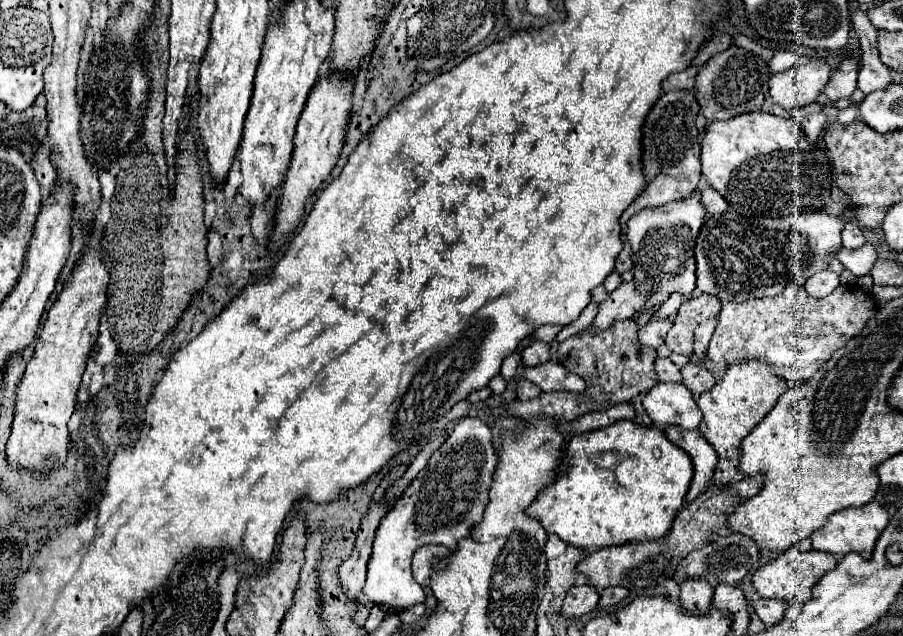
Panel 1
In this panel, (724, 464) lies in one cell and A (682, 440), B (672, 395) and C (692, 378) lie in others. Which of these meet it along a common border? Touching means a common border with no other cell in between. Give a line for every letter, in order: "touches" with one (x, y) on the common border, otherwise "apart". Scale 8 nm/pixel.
A: touches (713, 449)
B: touches (700, 410)
C: touches (708, 389)

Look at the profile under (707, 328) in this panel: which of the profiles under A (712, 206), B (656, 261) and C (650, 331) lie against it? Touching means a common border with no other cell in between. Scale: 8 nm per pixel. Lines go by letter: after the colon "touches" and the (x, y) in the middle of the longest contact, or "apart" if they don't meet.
A: apart
B: apart
C: apart

